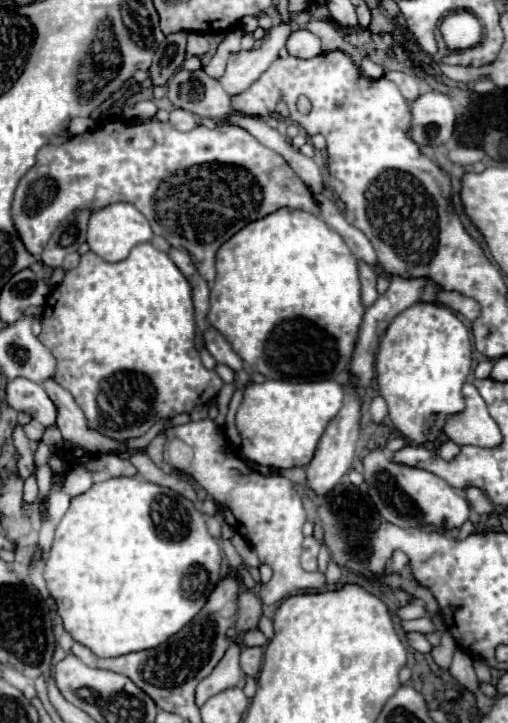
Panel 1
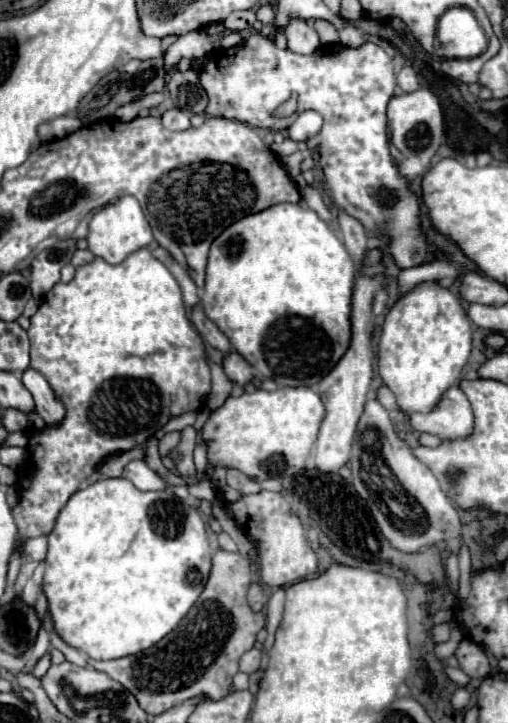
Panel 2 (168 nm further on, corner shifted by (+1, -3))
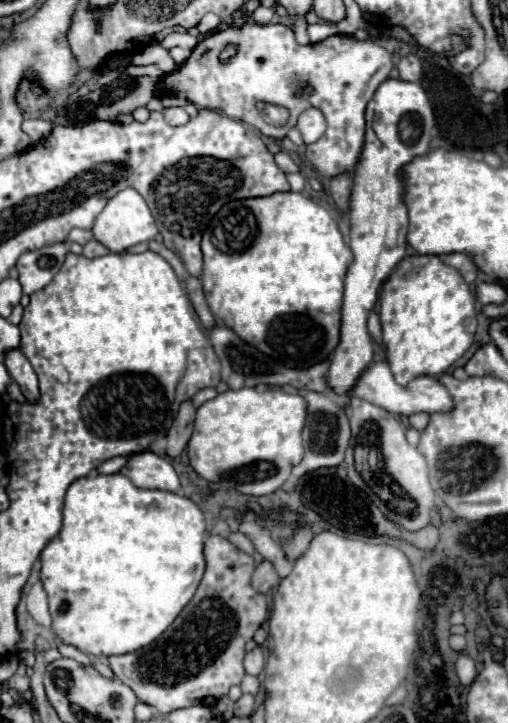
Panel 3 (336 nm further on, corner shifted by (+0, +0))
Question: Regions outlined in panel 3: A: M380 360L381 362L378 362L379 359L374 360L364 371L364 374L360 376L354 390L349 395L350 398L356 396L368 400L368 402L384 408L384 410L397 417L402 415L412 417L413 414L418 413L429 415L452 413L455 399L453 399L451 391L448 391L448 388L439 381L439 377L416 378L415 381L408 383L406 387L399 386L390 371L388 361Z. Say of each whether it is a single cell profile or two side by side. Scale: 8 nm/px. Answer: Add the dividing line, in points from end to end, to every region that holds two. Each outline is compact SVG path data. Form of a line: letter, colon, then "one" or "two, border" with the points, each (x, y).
A: one

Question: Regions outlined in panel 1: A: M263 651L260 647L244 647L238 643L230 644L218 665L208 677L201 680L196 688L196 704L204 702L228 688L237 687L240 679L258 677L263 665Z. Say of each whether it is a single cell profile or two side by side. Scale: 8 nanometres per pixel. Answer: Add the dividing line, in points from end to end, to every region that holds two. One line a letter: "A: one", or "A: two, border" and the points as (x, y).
A: two, border (244, 647), (239, 658), (240, 669), (244, 677)

